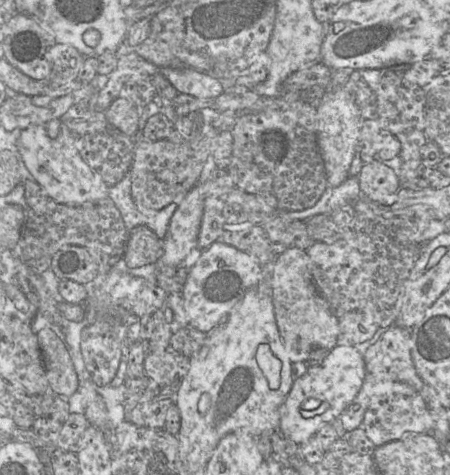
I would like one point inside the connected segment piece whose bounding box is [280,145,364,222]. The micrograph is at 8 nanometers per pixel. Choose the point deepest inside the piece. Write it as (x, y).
(346, 194)

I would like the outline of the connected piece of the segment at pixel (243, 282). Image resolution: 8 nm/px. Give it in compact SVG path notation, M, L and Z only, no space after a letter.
M221 241L203 250L197 262L189 269L181 293L189 326L208 334L223 324L247 291L257 285L261 270L262 264L255 257Z

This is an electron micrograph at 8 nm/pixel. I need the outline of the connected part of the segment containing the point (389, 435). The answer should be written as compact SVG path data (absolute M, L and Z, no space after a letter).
M391 381L380 383L376 388L360 428L373 444L379 447L406 435L431 433L433 419L418 391L406 383Z

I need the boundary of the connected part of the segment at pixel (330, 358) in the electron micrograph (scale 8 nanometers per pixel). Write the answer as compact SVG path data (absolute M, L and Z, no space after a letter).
M338 342L320 366L296 376L281 406L280 429L298 445L314 437L325 424L331 424L354 400L365 378L363 355L349 342Z

